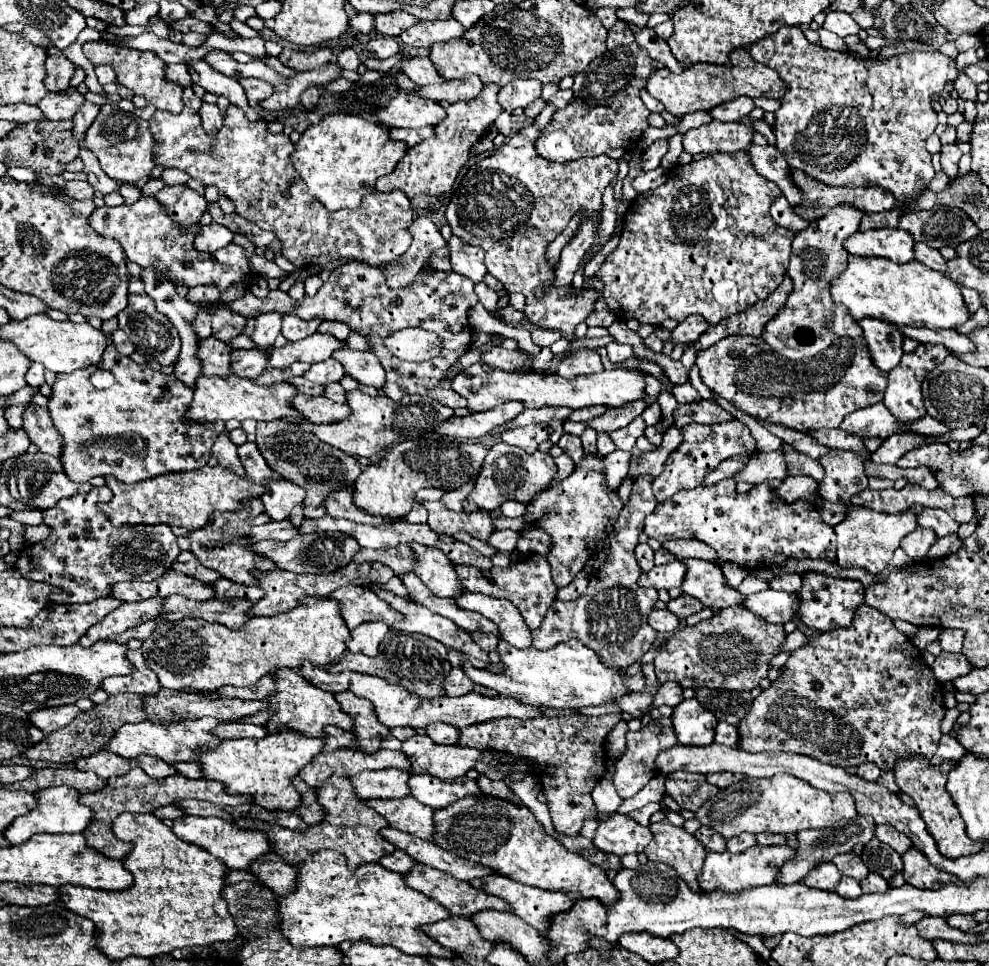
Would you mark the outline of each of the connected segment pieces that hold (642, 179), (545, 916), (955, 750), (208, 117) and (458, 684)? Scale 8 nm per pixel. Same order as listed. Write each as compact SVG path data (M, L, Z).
M658 167L658 169L652 169L652 171L640 173L640 175L634 179L632 187L634 187L638 193L646 193L646 191L652 191L652 189L660 187L664 181L666 181L666 171L664 171L662 167Z
M494 873L486 875L484 879L472 879L470 885L504 899L514 915L538 931L546 931L550 927L552 915L558 911L568 911L574 905L574 899L568 899L568 895L540 891L538 887L528 887Z
M942 735L940 743L938 743L938 751L936 755L930 759L930 763L942 763L946 759L950 761L958 761L960 757L964 757L968 751L964 751L964 747L960 747L960 743L956 743L956 737L952 735Z
M204 101L198 113L200 113L200 117L202 117L204 131L208 131L208 135L216 135L216 131L222 127L222 121L224 121L218 105L210 105L210 103Z
M452 667L452 669L450 669L450 673L448 673L446 679L444 679L444 691L446 691L448 697L462 697L462 695L466 695L468 692L476 692L489 697L498 694L494 689L472 683L472 681L464 675L462 667Z

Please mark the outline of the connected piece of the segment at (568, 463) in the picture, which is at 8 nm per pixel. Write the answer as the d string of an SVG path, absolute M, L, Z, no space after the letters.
M568 455L554 457L554 463L556 463L556 467L558 467L558 473L556 473L556 479L554 479L554 483L552 483L550 487L554 487L556 483L560 483L562 479L566 479L566 477L574 471L574 463L572 463L572 459L570 459Z

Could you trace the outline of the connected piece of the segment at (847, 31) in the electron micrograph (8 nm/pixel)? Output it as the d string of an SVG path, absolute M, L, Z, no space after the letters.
M828 13L822 27L836 33L838 37L846 37L846 35L852 35L852 33L860 31L856 21L850 15L844 15L844 13Z

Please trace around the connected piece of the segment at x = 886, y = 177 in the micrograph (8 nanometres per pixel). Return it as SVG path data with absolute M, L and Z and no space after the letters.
M780 27L780 31L776 31L776 35L770 35L768 39L760 39L760 43L754 43L748 53L772 67L778 71L778 75L784 79L784 83L788 85L788 91L782 99L782 107L776 111L776 123L774 123L774 133L776 133L776 147L780 149L782 155L786 155L786 161L790 163L792 169L802 169L804 173L812 175L814 179L820 179L822 183L828 183L828 185L836 185L836 187L868 187L868 185L880 185L888 191L892 191L896 195L898 201L912 201L916 199L916 195L926 187L928 179L932 179L934 175L934 167L932 167L932 155L926 151L924 147L924 141L934 133L936 125L938 125L938 119L936 119L936 113L930 105L932 101L932 95L941 92L944 89L944 85L948 81L952 81L958 71L956 71L956 63L954 59L938 53L938 51L928 51L928 53L904 53L904 55L898 55L898 57L890 57L890 59L862 59L862 57L856 57L852 53L840 53L840 51L830 51L830 49L824 49L822 45L814 45L810 43L804 33L800 31L800 27Z

